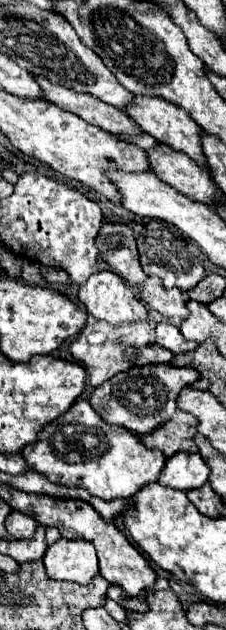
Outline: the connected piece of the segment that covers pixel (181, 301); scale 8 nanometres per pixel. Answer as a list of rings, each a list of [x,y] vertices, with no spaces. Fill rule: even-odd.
[[[148,276],[144,280],[144,284],[140,286],[140,298],[144,304],[158,310],[166,318],[182,318],[184,320],[186,316],[190,316],[190,310],[186,308],[186,300],[188,300],[186,294],[178,288],[166,290],[162,286],[162,280],[158,280],[156,276]]]

